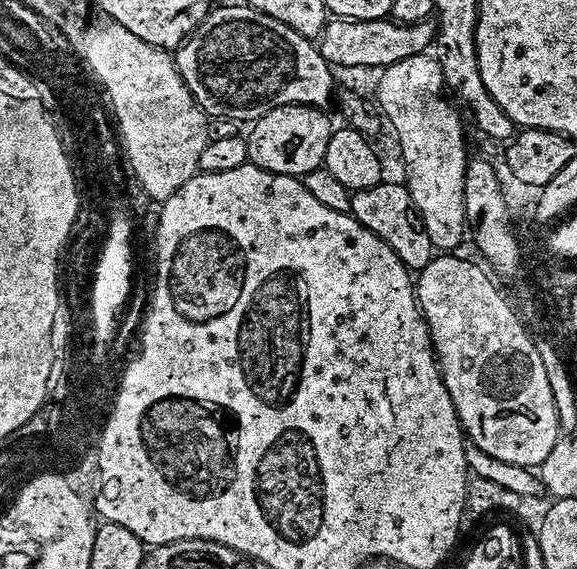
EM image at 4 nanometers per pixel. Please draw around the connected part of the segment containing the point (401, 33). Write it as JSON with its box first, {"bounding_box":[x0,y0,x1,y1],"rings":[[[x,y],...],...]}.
{"bounding_box":[318,19,437,67],"rings":[[[346,19],[328,20],[318,38],[319,53],[330,66],[345,67],[392,65],[401,59],[409,59],[409,55],[427,53],[432,48],[437,28],[434,20],[414,21],[404,25],[394,19],[377,21],[348,21]]]}

